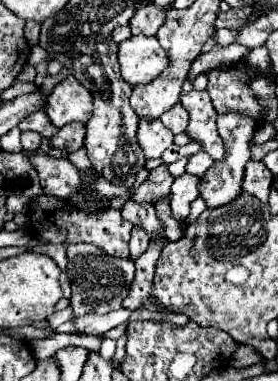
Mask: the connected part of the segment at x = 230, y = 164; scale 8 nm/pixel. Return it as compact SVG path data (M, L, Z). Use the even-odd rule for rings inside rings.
M227 113L227 115L221 115L217 117L217 131L219 131L219 137L223 139L225 143L225 157L215 161L199 151L195 155L189 157L187 161L187 167L185 171L195 175L195 177L201 177L201 183L199 183L199 195L203 197L203 201L207 203L207 209L217 209L221 205L229 205L229 201L233 201L235 197L241 195L241 181L243 181L243 173L245 173L245 165L249 163L251 159L251 153L249 153L249 141L255 133L255 123L253 119L249 117L243 117L239 113ZM205 173L205 175L203 175Z

